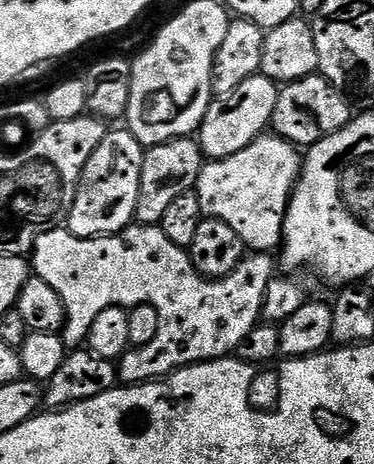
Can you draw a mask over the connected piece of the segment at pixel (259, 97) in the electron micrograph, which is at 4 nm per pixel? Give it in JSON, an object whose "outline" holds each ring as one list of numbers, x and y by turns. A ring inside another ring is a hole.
{"outline":[[258,73,247,77,247,81,243,81,243,85,235,89,235,93,214,98,199,128,202,156,209,161,226,159,239,153,239,149,247,149,247,145,266,134,273,121,278,90,278,84,272,83,266,75]]}

